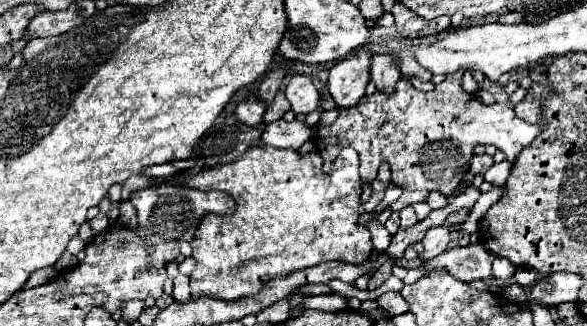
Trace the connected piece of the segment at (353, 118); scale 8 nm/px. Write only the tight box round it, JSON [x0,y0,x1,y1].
[314,73,542,197]

